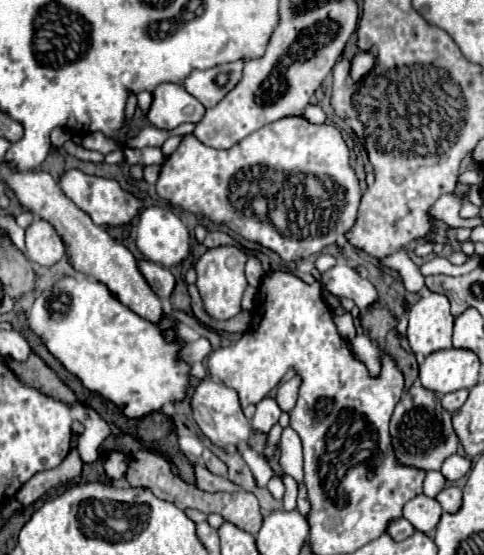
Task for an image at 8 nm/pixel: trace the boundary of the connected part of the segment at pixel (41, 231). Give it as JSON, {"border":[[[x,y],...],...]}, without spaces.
{"border":[[[34,217],[32,225],[26,229],[26,249],[30,261],[40,263],[44,267],[54,265],[66,253],[66,245],[62,237],[48,221],[40,217]]]}

